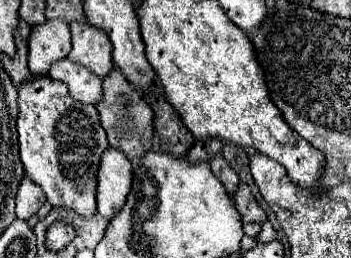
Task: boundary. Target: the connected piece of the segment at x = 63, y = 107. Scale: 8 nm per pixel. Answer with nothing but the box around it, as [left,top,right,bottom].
[17,76,109,216]

